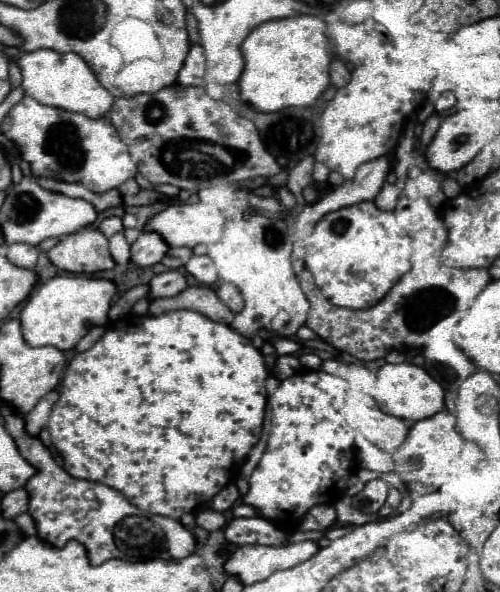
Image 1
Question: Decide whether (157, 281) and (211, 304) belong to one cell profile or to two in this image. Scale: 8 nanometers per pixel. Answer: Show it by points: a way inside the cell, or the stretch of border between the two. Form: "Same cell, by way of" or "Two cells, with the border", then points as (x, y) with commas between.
Two cells, with the border (150, 300), (161, 297), (176, 296), (176, 294), (179, 294), (180, 292), (182, 292), (182, 290), (185, 290), (191, 283)

